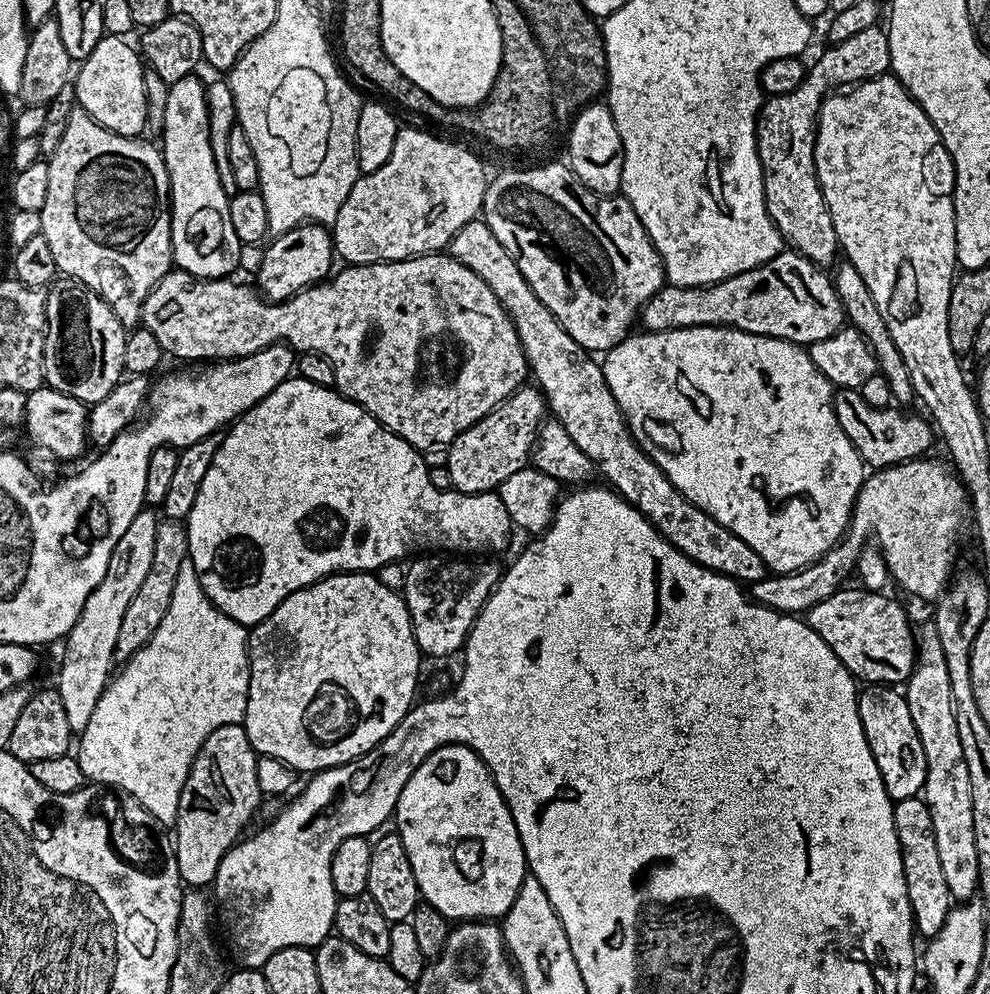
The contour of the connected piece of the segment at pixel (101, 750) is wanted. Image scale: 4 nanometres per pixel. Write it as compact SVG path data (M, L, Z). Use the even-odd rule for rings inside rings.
M184 560L181 568L178 569L178 582L174 582L174 594L170 598L170 610L166 610L166 618L162 618L162 626L158 626L158 630L154 630L148 644L143 644L128 659L121 667L124 669L121 672L119 669L109 679L108 687L105 688L102 698L98 698L98 706L94 706L94 714L90 714L90 722L86 726L86 730L79 733L74 755L76 761L82 766L85 777L89 781L130 794L156 819L157 824L161 826L175 825L178 814L178 798L182 798L182 786L186 786L188 771L193 758L202 746L202 742L206 742L206 738L210 738L210 734L214 734L214 730L218 730L222 726L244 723L246 702L248 701L248 634L249 629L245 625L234 622L234 618L230 618L208 601L208 596L202 590L202 582L198 582L198 574L194 570L192 561Z

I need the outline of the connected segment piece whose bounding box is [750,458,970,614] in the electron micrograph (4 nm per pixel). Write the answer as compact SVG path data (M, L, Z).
M932 458L908 460L905 464L896 464L893 468L873 471L860 486L856 504L852 508L852 518L848 530L839 544L834 545L826 555L815 560L807 568L798 572L766 574L750 586L750 596L757 604L775 612L785 614L806 614L818 602L830 598L830 594L839 592L844 580L853 575L860 551L869 543L872 535L888 567L889 577L896 580L912 596L920 600L935 601L953 579L952 567L956 564L956 547L960 544L960 515L967 513L970 501L967 491L957 473L947 463L939 464Z

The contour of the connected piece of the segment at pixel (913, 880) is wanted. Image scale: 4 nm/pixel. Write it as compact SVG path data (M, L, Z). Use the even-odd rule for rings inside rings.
M911 796L905 800L897 800L894 804L894 830L898 834L898 846L902 850L902 870L906 878L906 894L910 898L912 923L915 931L931 938L942 930L946 918L952 912L954 901L950 894L950 886L946 886L946 877L942 871L942 861L938 855L938 842L934 838L934 818L930 818L930 810L920 796Z

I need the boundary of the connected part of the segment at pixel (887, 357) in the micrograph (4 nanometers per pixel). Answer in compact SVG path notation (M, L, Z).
M844 258L835 265L834 283L838 298L844 307L847 323L856 328L858 334L862 334L862 338L866 338L866 342L872 348L872 352L876 355L879 375L884 376L886 382L890 382L890 394L893 401L900 406L913 403L916 391L910 382L910 370L906 370L906 362L902 362L902 354L898 354L898 346L894 346L894 338L890 338L890 330L886 330L886 318L882 318L882 313L874 302L874 294L870 294L862 274L858 274L856 267Z

